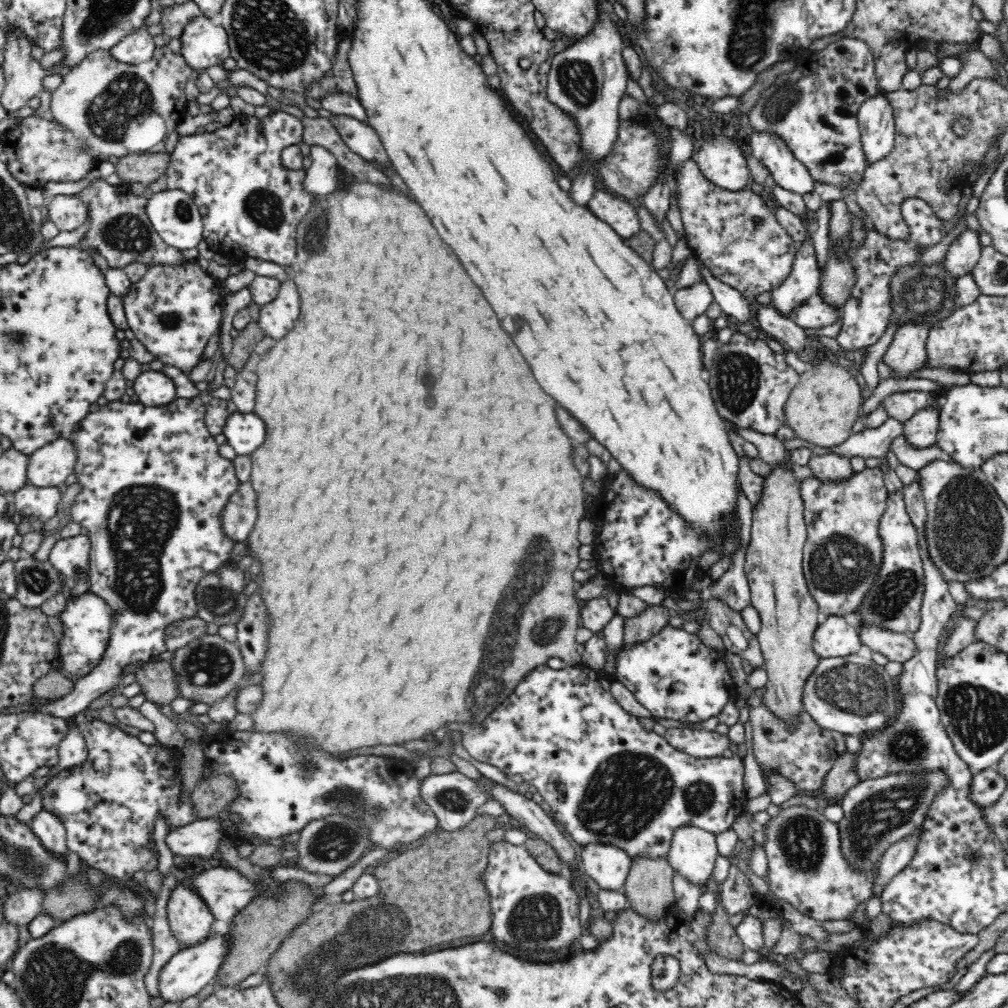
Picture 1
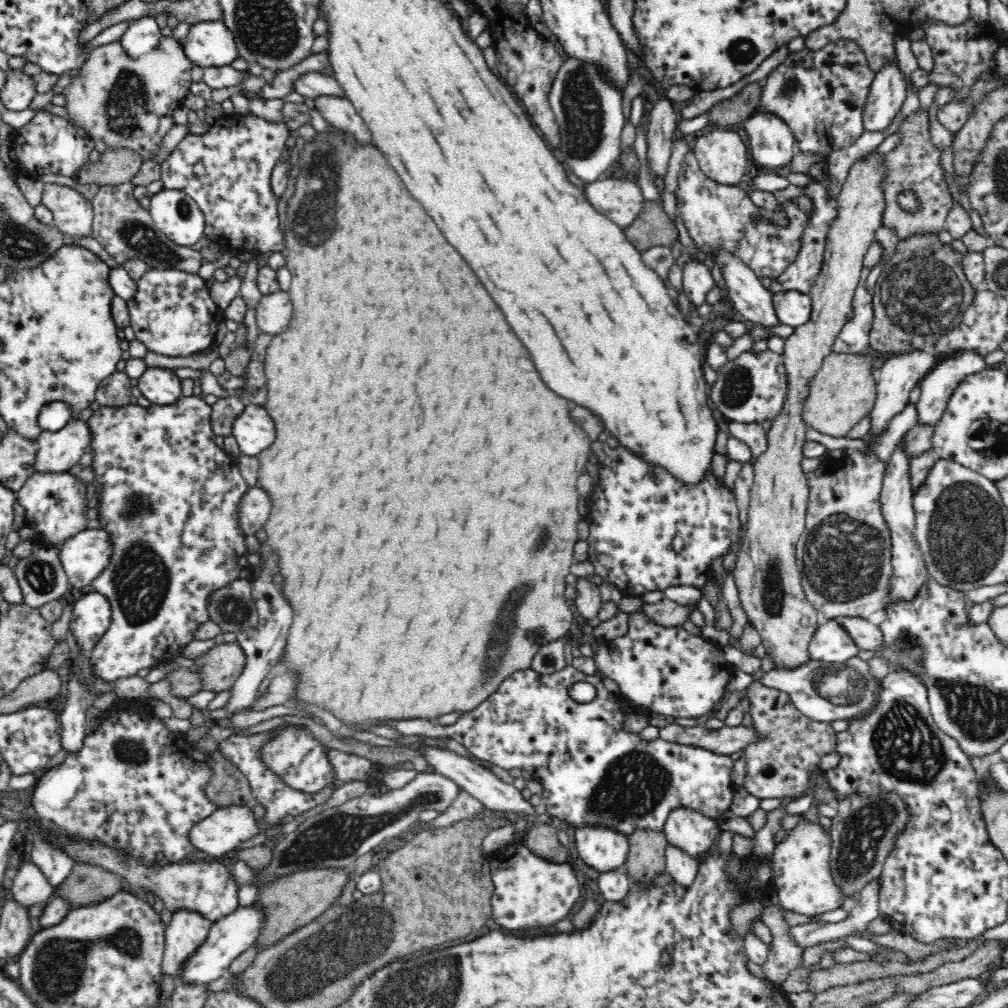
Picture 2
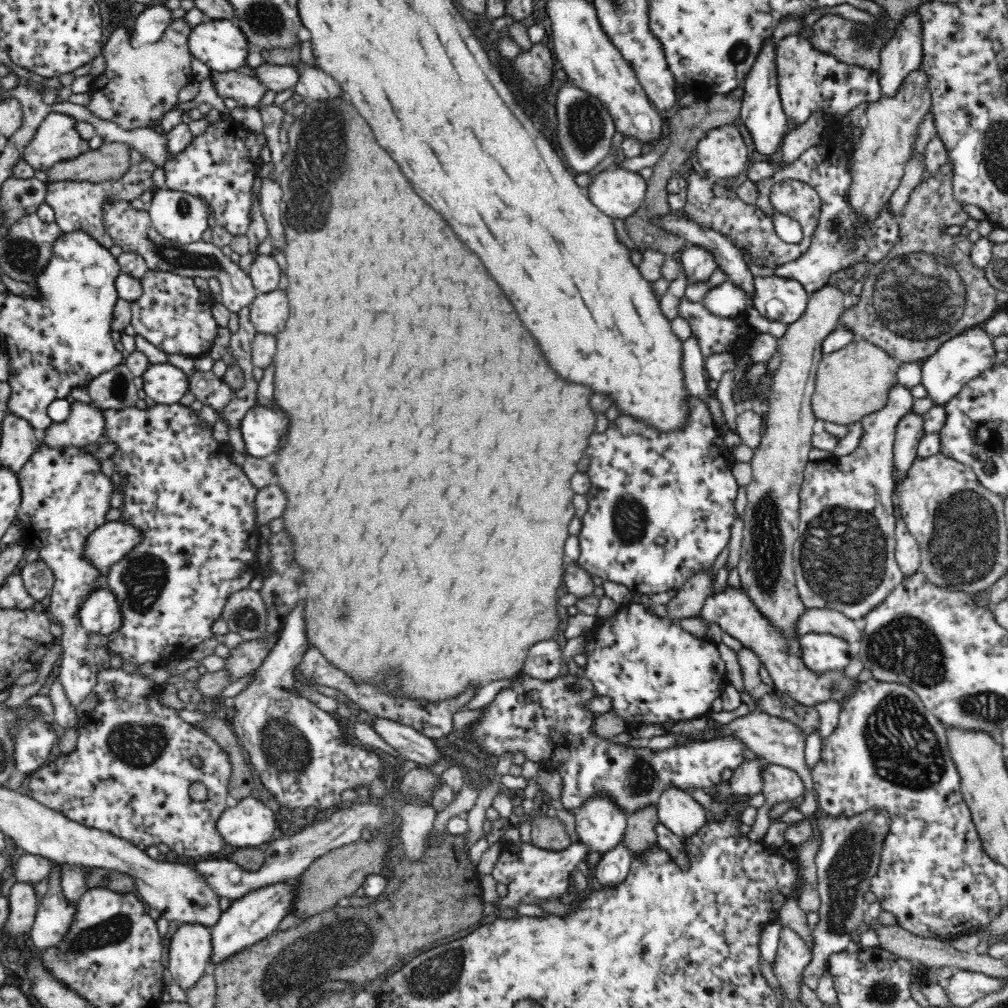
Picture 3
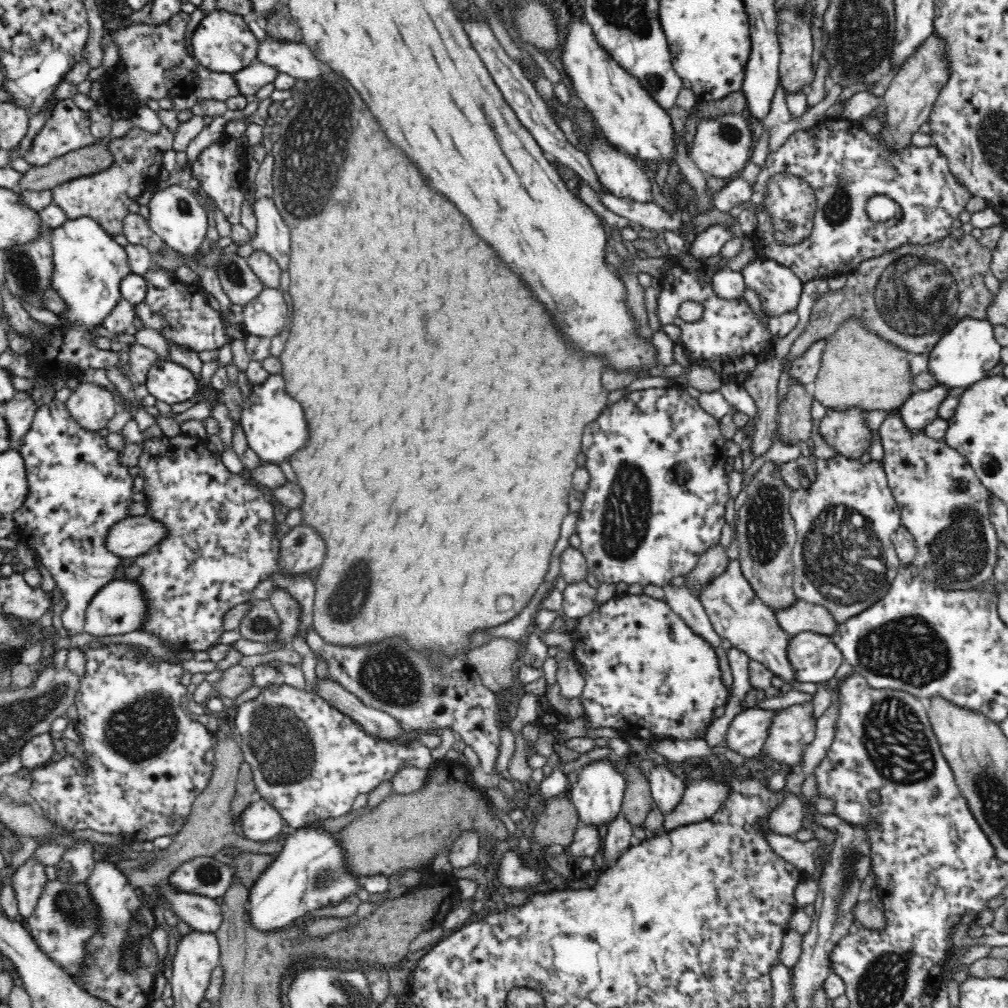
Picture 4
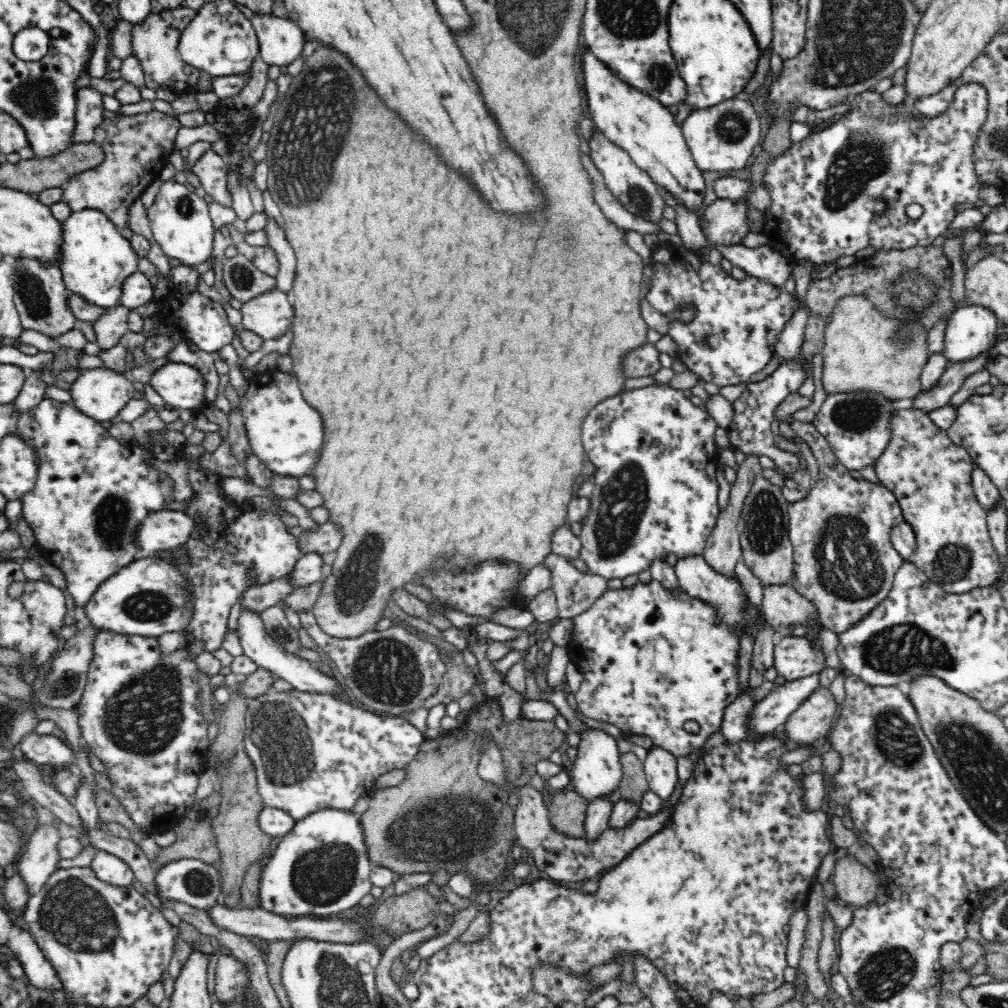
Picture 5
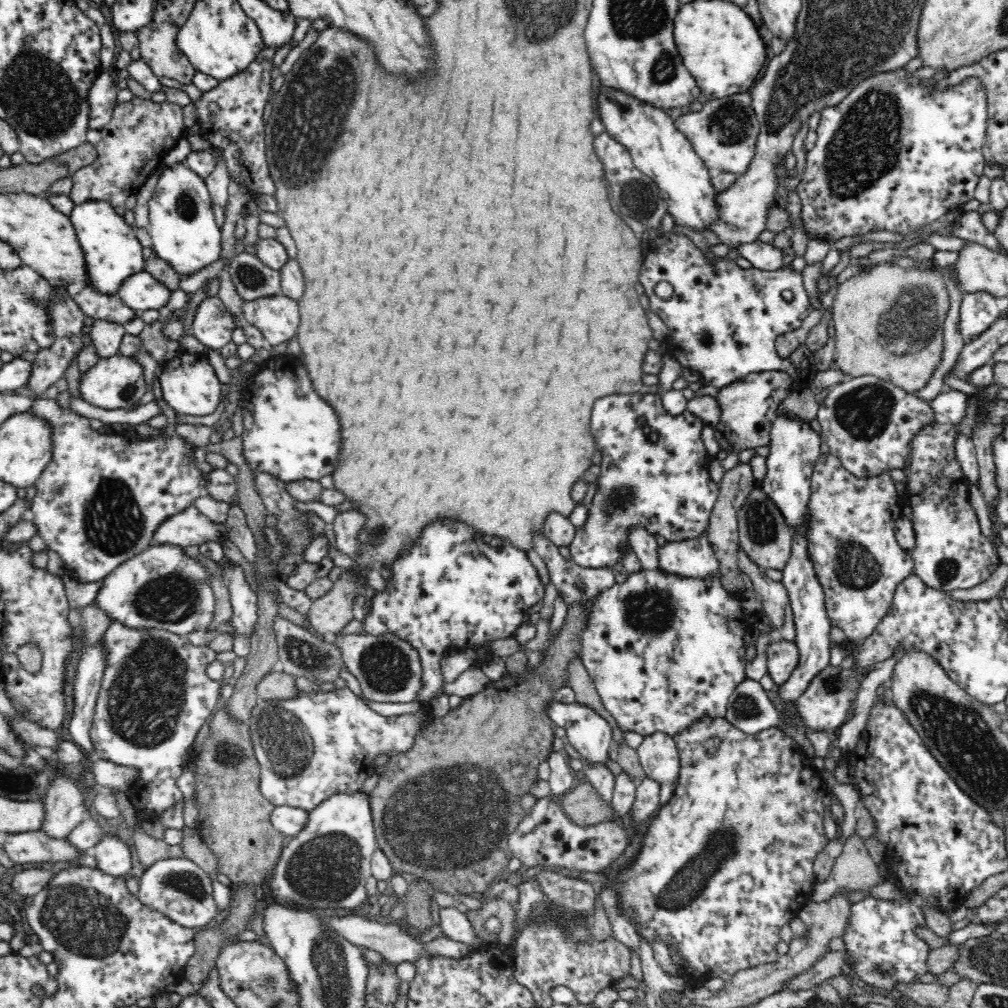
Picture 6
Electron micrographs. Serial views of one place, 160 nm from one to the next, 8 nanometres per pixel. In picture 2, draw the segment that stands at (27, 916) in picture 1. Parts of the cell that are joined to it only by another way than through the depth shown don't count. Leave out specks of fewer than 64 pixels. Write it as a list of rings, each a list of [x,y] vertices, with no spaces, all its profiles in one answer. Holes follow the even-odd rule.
[[[24,862],[13,879],[9,897],[29,910],[35,905],[46,904],[55,892],[46,875],[34,863]]]

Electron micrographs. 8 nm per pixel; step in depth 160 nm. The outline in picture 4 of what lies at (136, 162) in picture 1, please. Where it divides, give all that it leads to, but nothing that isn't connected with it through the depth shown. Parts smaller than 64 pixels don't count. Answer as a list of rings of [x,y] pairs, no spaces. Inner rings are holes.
[[[91,144],[52,159],[41,167],[24,173],[18,189],[51,190],[68,180],[98,174],[114,166],[115,158],[109,147]]]

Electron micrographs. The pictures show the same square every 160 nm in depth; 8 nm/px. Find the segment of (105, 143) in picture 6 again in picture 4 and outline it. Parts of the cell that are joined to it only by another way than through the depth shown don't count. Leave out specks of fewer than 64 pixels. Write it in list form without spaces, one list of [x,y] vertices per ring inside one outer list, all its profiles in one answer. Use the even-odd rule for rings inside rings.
[[[134,127],[122,138],[109,144],[115,158],[114,166],[95,175],[83,176],[58,184],[51,189],[52,202],[63,210],[67,220],[88,218],[98,222],[108,235],[122,234],[124,218],[129,214],[130,204],[158,180],[162,170],[162,154],[173,148],[175,139],[167,127],[158,134]]]

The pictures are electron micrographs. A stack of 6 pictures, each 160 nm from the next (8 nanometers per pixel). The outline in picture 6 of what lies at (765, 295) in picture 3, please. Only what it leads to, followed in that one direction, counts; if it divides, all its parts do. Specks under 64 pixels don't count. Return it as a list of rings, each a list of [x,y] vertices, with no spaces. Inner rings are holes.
[[[759,240],[746,242],[746,244],[740,244],[740,246],[733,249],[738,252],[739,256],[749,260],[754,268],[774,272],[784,266],[782,249],[778,249],[766,242]]]

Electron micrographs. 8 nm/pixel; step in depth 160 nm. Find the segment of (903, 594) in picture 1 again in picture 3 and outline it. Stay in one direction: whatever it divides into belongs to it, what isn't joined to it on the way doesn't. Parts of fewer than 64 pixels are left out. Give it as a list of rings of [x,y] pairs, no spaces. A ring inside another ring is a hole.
[[[909,412],[897,426],[895,444],[893,447],[893,480],[895,485],[894,495],[900,484],[910,476],[909,470],[917,459],[917,447],[923,438],[923,416]],[[894,504],[895,526],[895,560],[899,565],[904,578],[912,576],[919,570],[921,564],[921,553],[917,540],[908,530],[898,511],[899,506]]]

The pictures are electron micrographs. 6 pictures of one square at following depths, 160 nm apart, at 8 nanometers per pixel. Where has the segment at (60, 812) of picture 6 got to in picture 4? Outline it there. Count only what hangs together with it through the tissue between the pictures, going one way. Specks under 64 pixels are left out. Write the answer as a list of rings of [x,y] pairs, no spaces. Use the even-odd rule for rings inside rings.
[[[31,857],[17,872],[9,874],[9,883],[17,898],[19,914],[25,919],[32,917],[47,883],[44,865]]]

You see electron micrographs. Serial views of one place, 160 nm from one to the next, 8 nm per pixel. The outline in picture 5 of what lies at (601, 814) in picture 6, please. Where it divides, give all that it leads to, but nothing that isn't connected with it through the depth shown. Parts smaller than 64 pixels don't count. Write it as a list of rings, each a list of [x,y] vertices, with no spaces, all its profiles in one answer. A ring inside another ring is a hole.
[[[567,789],[553,795],[548,804],[548,821],[554,830],[570,838],[584,837],[587,802],[576,791]]]

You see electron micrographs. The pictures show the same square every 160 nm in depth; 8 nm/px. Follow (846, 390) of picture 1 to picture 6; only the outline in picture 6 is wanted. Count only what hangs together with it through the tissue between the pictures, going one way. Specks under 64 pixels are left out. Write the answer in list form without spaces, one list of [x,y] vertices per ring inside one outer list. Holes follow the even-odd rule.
[[[934,259],[923,260],[918,268],[904,268],[892,260],[863,267],[858,275],[837,286],[831,306],[831,328],[835,330],[833,363],[844,376],[877,376],[898,385],[906,392],[915,393],[926,386],[934,368],[942,358],[943,328],[949,309],[949,290],[944,285],[942,267]]]

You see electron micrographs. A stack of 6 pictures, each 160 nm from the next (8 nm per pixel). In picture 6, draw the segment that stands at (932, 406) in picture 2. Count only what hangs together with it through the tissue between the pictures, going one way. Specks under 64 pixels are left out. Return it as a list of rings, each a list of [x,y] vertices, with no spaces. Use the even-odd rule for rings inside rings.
[[[986,292],[964,293],[959,308],[958,331],[964,344],[988,330],[1002,315],[996,299]]]

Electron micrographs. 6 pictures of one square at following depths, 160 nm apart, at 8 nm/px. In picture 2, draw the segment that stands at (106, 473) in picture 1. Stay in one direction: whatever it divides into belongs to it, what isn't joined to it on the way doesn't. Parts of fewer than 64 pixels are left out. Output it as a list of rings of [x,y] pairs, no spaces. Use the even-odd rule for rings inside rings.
[[[181,396],[174,404],[149,405],[142,407],[138,404],[126,404],[124,406],[101,406],[86,422],[91,433],[90,449],[94,456],[91,467],[96,473],[94,483],[102,485],[95,509],[100,522],[100,529],[108,533],[111,543],[111,556],[109,562],[101,570],[100,574],[91,582],[94,591],[103,594],[111,606],[111,622],[108,630],[102,635],[98,644],[91,650],[89,666],[92,675],[105,683],[114,683],[119,678],[134,676],[142,668],[152,668],[159,664],[172,661],[178,653],[192,640],[194,630],[209,620],[208,604],[209,596],[230,584],[232,580],[246,578],[246,572],[250,572],[252,566],[248,563],[248,550],[244,542],[244,533],[238,529],[238,502],[249,490],[246,480],[242,479],[238,467],[235,465],[234,455],[226,454],[224,449],[218,448],[215,442],[216,436],[211,428],[211,406],[201,396]]]

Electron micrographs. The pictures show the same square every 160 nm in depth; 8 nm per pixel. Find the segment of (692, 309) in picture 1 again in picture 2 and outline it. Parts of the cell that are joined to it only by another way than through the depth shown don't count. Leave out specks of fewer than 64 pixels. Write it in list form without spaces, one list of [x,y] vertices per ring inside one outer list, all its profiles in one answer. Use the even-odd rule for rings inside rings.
[[[700,260],[686,261],[683,268],[682,290],[692,306],[702,306],[706,302],[706,295],[714,286],[715,282],[708,267]]]

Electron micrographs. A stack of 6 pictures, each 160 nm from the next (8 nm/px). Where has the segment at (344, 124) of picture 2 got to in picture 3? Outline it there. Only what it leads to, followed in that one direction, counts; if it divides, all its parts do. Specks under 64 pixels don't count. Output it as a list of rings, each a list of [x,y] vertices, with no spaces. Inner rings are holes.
[[[300,62],[296,68],[302,75],[298,80],[296,92],[306,100],[324,102],[344,98],[345,94],[338,82],[332,76],[326,75],[319,67],[307,68]]]

